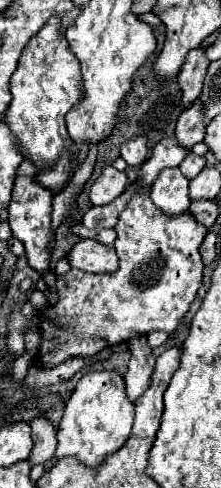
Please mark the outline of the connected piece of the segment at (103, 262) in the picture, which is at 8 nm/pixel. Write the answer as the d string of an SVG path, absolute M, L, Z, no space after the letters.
M79 239L67 259L71 267L85 273L113 273L117 269L115 249L95 239Z

